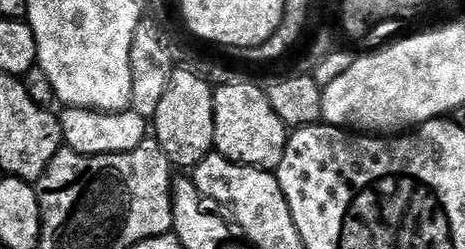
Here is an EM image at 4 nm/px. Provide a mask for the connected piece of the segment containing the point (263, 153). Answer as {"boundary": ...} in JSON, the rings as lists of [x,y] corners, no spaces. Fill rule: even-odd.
{"boundary":[[[236,80],[224,86],[215,86],[215,150],[237,164],[256,166],[258,170],[278,171],[281,156],[289,137],[289,128],[281,120],[269,100],[267,90],[255,82]]]}

